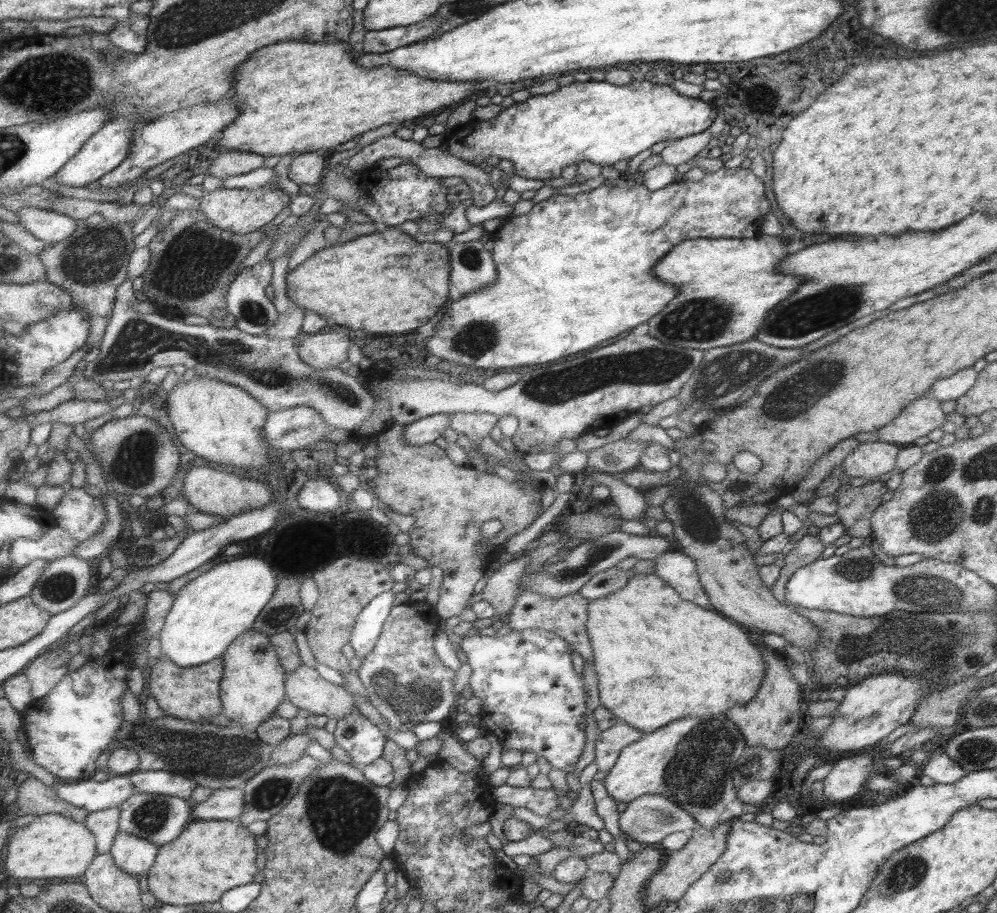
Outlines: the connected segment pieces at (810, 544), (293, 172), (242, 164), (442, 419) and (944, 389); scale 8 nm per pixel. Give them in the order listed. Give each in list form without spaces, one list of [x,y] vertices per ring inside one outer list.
[[[806,533],[799,541],[795,542],[794,548],[783,556],[784,564],[780,568],[779,576],[770,586],[772,595],[778,601],[785,602],[783,590],[793,571],[819,559],[819,554],[821,554],[824,547],[818,536]]]
[[[303,152],[292,156],[285,178],[293,180],[295,184],[306,187],[315,187],[321,182],[326,158],[315,152]]]
[[[225,150],[219,152],[217,157],[213,159],[213,163],[206,168],[205,173],[220,179],[229,178],[263,166],[263,160],[265,157],[255,152]]]
[[[437,413],[418,418],[403,429],[403,440],[408,445],[424,445],[433,443],[443,434],[445,428],[450,428],[450,414]]]
[[[969,366],[964,369],[959,369],[947,378],[941,378],[934,382],[925,396],[936,398],[938,401],[956,400],[963,396],[975,382],[978,373],[973,367]]]

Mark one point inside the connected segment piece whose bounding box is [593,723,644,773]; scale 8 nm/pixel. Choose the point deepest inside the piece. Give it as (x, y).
(610, 742)

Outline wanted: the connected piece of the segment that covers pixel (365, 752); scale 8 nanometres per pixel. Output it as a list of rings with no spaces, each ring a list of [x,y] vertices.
[[[357,710],[337,721],[332,733],[337,747],[343,749],[351,761],[361,767],[382,756],[385,739],[383,732]]]

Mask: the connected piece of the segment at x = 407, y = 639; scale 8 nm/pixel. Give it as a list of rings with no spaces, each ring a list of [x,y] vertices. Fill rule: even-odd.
[[[425,600],[392,606],[374,647],[356,670],[367,699],[390,730],[405,732],[419,723],[444,722],[455,712],[454,671],[441,663],[433,649],[437,621],[434,606]]]

